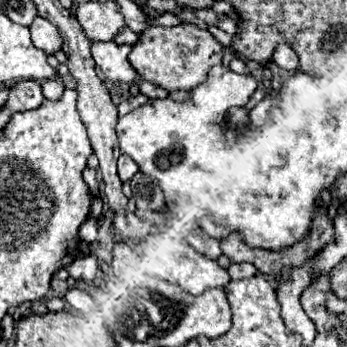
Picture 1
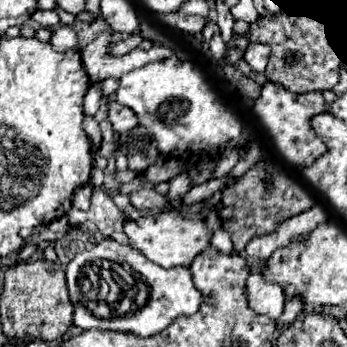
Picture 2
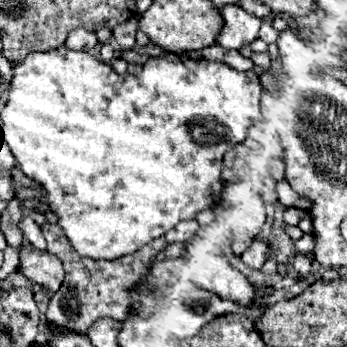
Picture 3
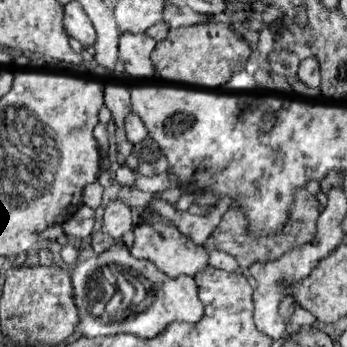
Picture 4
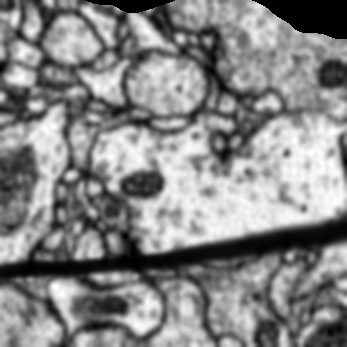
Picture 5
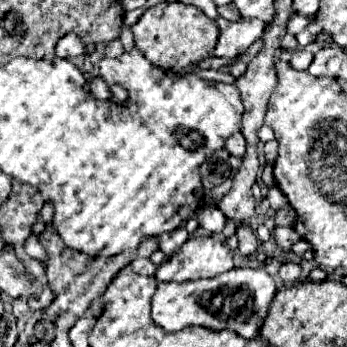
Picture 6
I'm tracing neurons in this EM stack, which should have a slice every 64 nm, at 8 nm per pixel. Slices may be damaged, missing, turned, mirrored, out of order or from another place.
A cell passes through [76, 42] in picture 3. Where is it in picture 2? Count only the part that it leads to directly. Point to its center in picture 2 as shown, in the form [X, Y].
[256, 56]

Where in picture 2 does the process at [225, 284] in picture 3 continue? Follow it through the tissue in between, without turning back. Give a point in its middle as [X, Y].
[172, 243]

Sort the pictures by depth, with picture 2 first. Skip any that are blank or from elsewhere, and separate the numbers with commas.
2, 4, 1, 6, 5, 3

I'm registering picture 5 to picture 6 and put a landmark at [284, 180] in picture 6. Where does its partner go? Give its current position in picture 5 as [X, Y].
[47, 223]

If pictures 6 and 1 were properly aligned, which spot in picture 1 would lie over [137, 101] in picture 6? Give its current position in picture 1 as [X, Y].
[220, 120]

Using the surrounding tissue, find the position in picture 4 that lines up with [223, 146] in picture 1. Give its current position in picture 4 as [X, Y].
[234, 119]

